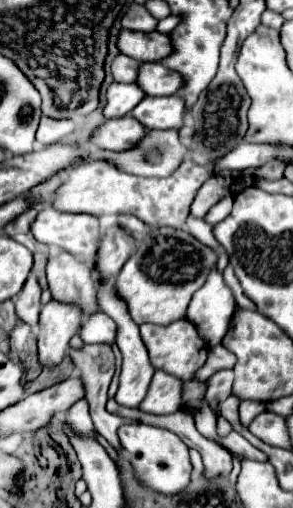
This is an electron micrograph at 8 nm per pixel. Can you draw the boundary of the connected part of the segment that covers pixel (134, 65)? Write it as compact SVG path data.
M118 55L112 63L112 75L118 83L136 83L140 65L142 63L138 63L136 59L132 59L128 55Z

